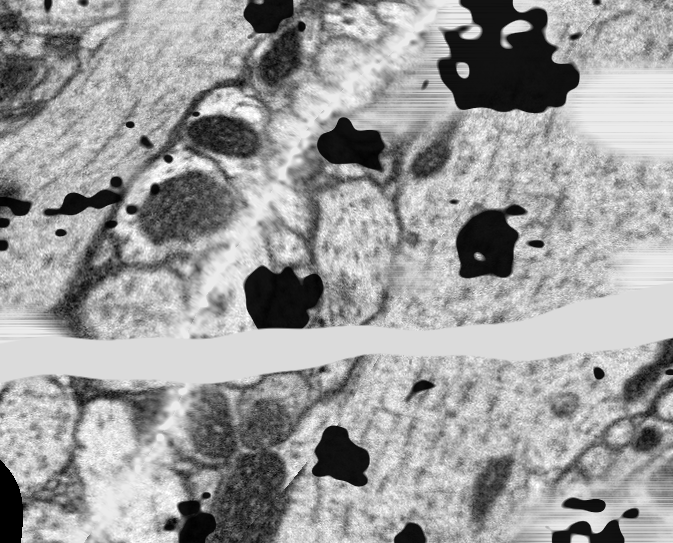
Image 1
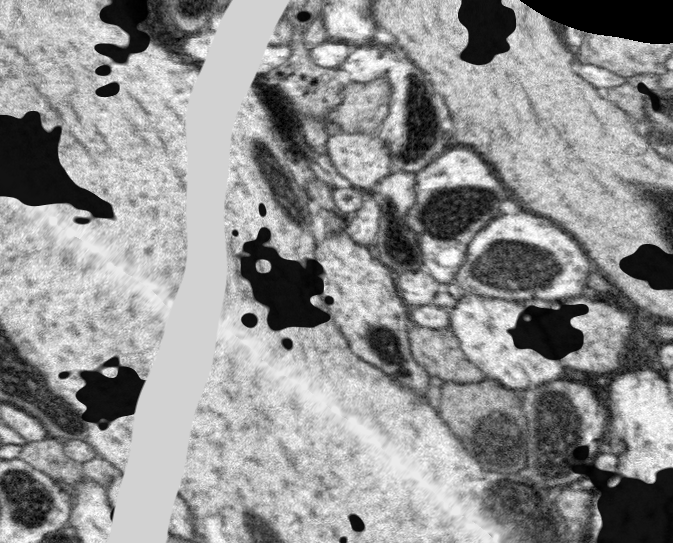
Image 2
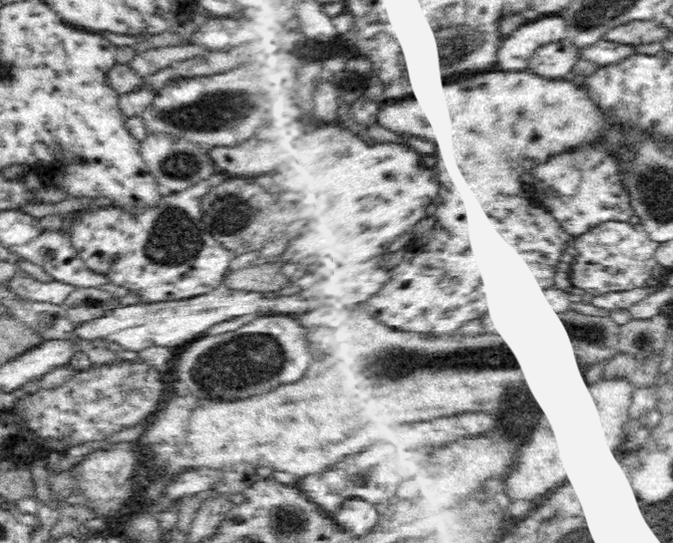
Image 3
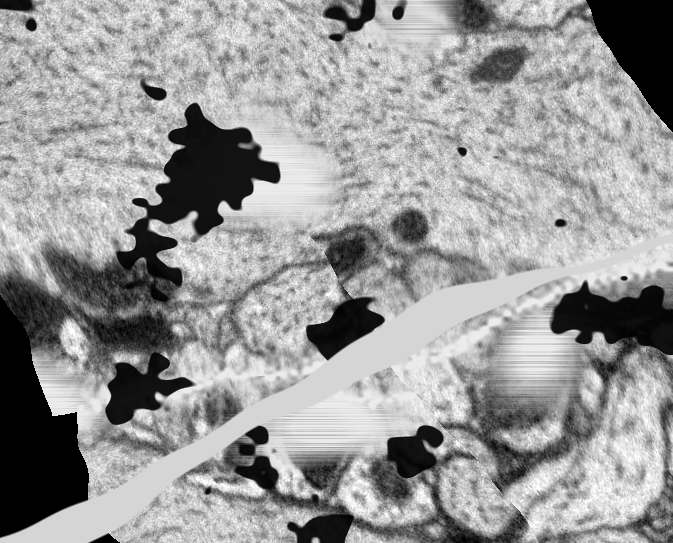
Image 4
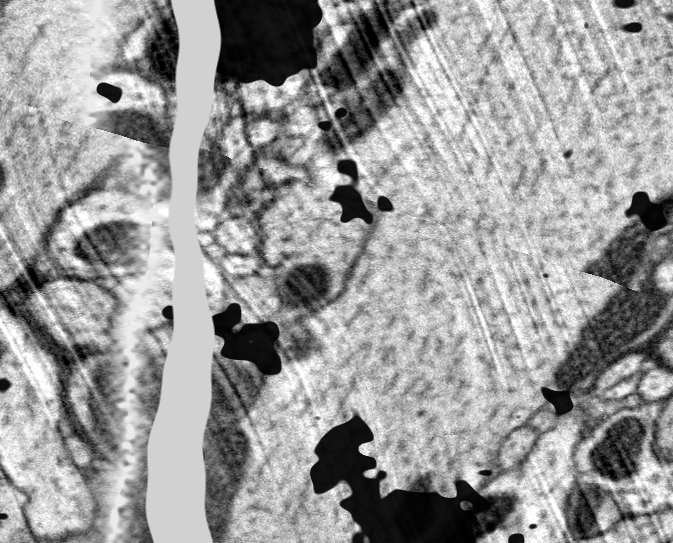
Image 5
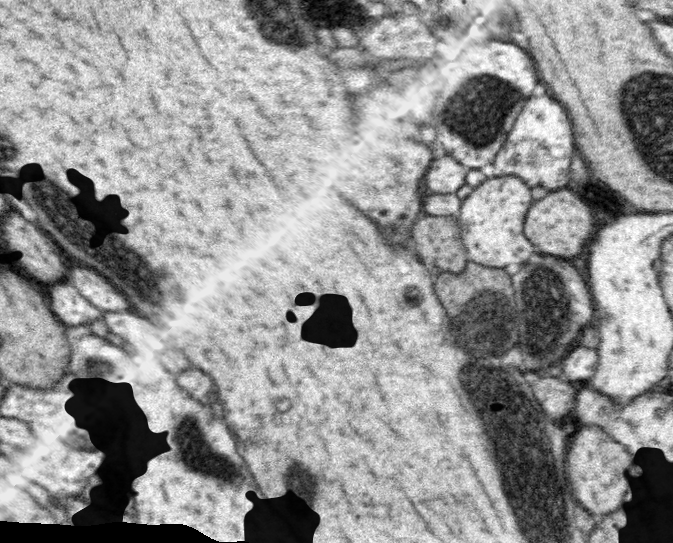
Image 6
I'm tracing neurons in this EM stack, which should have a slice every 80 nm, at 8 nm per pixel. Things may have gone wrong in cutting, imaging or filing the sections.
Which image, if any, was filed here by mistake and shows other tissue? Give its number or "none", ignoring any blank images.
3

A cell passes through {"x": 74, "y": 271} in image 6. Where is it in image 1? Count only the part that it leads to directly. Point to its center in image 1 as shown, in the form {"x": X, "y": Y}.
{"x": 672, "y": 405}

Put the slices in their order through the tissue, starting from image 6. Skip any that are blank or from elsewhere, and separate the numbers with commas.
6, 4, 5, 2, 1

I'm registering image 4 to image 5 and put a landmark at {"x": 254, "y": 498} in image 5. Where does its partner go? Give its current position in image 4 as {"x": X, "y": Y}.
{"x": 560, "y": 243}

